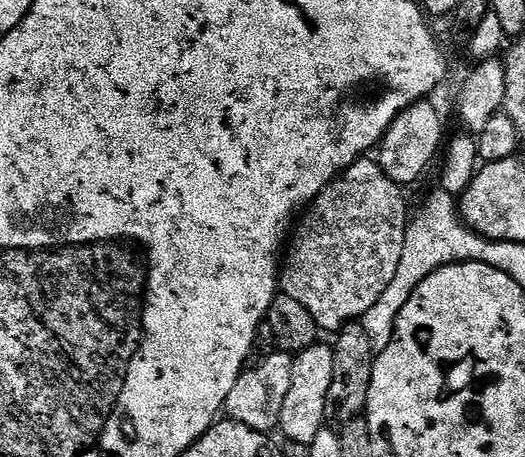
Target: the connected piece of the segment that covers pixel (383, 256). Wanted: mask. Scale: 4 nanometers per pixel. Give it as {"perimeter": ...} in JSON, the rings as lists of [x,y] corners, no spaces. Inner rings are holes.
{"perimeter":[[[361,159],[332,180],[299,218],[282,261],[279,288],[283,296],[302,303],[302,307],[314,315],[321,330],[325,325],[337,325],[341,330],[349,323],[359,322],[370,307],[382,299],[382,291],[394,283],[398,263],[402,263],[402,249],[410,220],[404,193],[405,190],[386,175],[379,160]]]}

